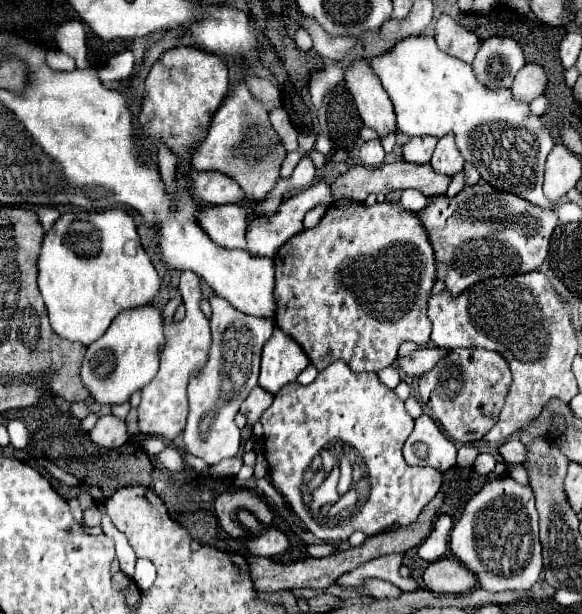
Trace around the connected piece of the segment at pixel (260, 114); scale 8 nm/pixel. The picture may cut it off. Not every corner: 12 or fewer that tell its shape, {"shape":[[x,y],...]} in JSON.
{"shape":[[239,83],[191,153],[261,203],[287,151]]}

